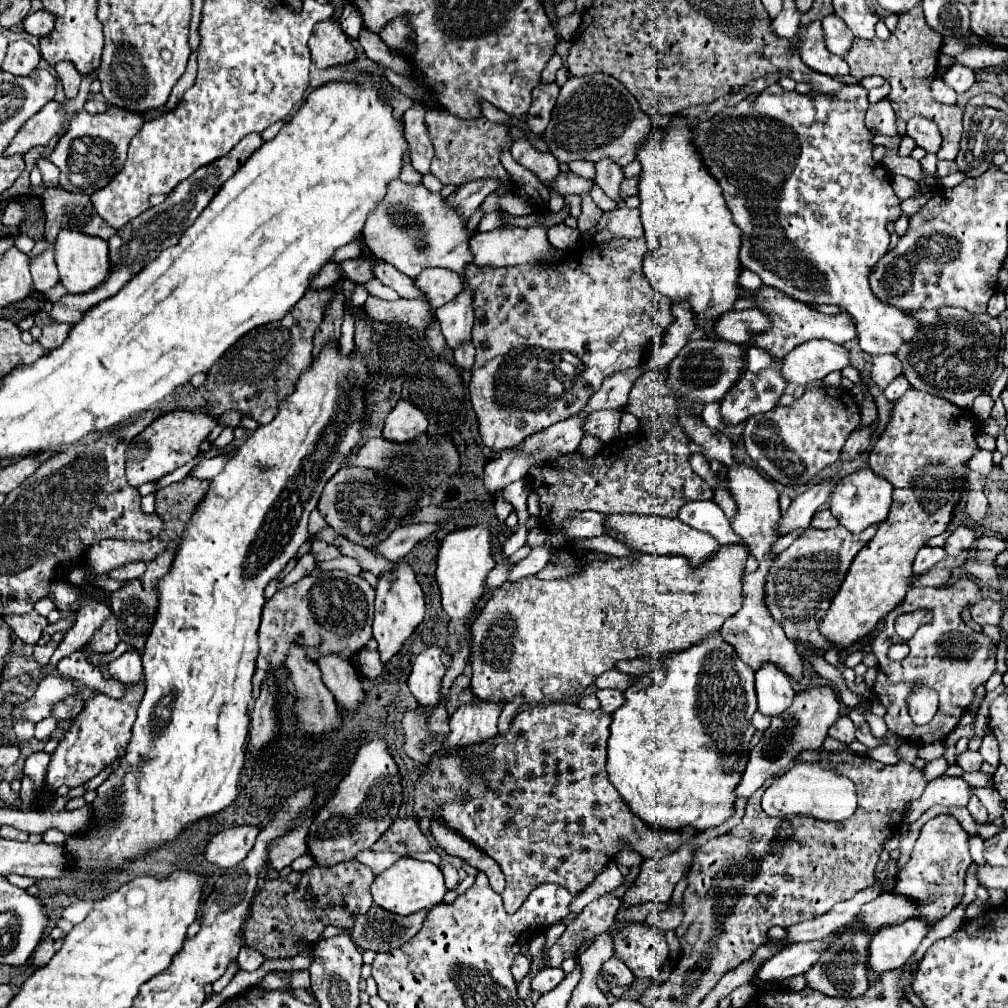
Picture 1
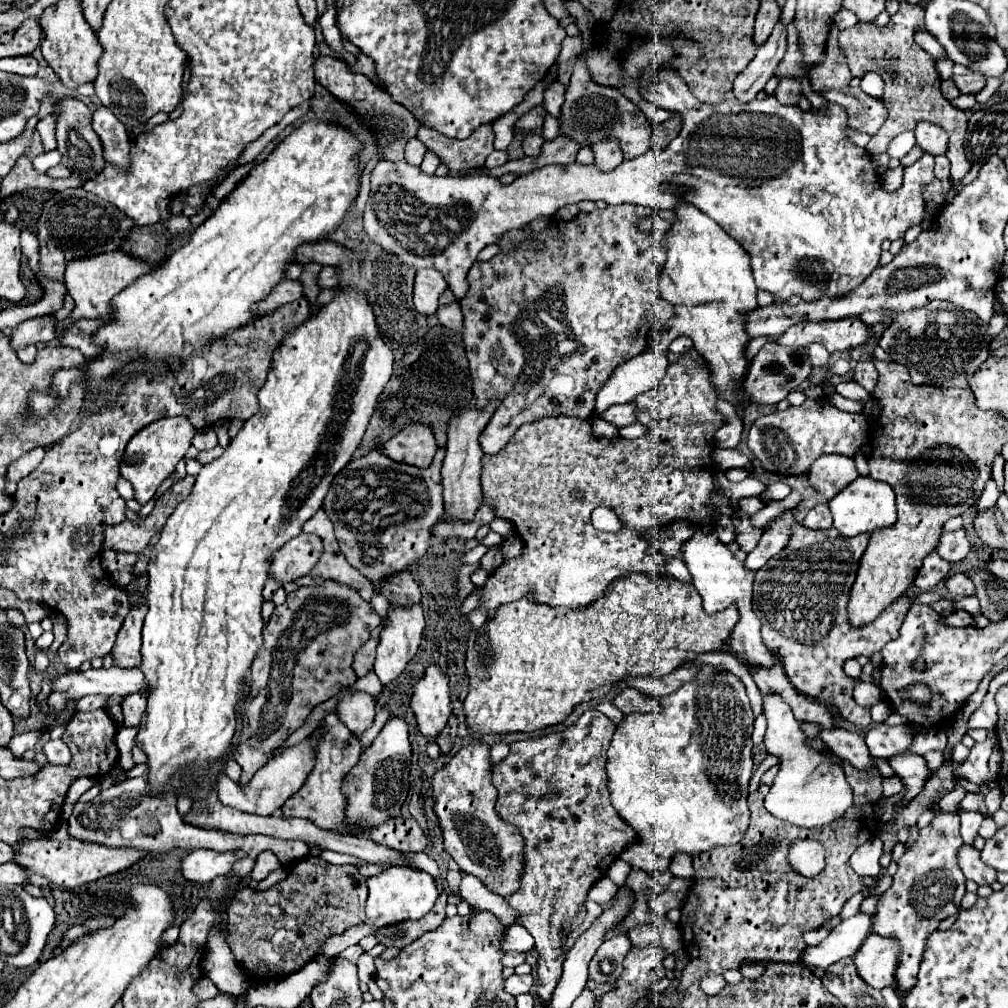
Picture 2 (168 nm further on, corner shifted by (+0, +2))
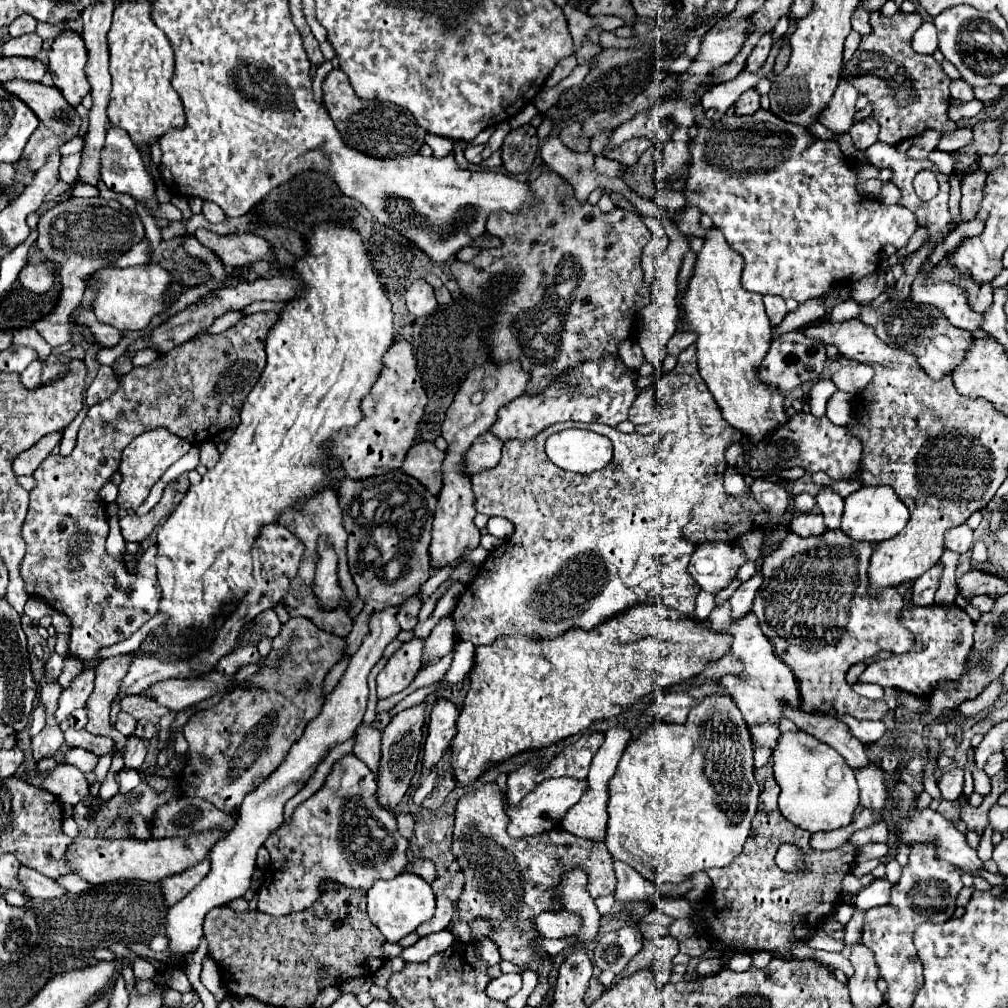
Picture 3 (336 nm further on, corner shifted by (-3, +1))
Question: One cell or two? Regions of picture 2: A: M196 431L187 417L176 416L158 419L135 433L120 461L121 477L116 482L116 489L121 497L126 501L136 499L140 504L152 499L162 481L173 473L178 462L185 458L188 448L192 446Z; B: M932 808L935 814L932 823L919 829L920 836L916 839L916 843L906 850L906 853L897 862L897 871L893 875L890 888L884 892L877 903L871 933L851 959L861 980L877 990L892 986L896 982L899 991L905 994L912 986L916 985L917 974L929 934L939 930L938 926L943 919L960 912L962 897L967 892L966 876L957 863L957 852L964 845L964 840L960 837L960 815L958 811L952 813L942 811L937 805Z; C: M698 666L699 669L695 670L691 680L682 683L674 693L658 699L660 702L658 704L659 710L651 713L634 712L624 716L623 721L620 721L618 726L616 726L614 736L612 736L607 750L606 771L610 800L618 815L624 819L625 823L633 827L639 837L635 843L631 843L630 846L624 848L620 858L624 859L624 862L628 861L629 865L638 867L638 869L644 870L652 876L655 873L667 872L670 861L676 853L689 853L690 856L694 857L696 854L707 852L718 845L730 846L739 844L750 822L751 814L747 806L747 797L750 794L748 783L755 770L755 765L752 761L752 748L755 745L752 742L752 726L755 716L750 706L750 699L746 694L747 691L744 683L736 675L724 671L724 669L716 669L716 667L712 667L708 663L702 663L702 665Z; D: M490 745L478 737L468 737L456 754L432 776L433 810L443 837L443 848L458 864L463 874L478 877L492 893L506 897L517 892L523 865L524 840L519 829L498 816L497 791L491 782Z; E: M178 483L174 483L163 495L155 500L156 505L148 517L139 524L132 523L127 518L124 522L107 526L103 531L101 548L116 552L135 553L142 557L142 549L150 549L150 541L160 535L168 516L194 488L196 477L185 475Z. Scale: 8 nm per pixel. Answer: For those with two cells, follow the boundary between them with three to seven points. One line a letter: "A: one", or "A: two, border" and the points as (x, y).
A: two, border (121, 476), (131, 485), (135, 498)
B: two, border (871, 932), (883, 936), (892, 936), (899, 944), (900, 956), (894, 972), (895, 981)
C: one
D: one
E: one

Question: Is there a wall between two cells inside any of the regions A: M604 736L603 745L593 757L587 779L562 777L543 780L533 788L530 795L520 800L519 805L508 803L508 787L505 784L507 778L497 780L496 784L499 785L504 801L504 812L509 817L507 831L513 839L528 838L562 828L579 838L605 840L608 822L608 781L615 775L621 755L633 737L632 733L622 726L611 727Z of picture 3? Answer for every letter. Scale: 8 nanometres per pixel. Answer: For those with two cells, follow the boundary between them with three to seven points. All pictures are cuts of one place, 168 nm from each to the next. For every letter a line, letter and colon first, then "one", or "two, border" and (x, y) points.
A: two, border (587, 778), (586, 791), (562, 817), (560, 827)

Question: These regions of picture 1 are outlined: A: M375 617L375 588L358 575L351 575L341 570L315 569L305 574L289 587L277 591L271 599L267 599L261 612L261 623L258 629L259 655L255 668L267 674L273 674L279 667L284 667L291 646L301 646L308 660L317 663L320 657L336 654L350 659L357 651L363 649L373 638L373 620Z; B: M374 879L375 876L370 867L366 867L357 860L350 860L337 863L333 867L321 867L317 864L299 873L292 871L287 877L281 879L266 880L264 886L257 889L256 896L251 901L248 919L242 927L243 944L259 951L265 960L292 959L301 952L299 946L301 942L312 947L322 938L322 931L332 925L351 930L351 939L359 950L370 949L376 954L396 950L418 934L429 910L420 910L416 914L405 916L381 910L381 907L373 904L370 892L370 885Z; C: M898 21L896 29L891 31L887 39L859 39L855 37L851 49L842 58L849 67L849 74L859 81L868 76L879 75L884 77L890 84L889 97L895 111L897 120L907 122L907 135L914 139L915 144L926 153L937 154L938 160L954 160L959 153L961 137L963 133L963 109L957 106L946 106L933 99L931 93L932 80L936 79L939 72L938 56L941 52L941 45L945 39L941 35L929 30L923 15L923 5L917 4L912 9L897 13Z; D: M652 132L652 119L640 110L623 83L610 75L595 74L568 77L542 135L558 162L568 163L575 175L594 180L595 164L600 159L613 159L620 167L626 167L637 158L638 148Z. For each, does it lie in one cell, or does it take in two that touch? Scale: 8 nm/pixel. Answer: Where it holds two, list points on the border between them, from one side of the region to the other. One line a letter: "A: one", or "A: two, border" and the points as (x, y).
A: one
B: two, border (373, 904), (364, 914), (360, 914), (354, 920), (352, 929)
C: two, border (906, 121), (918, 115), (929, 118), (935, 124), (941, 135), (941, 144), (937, 154)
D: two, border (595, 163), (591, 160), (574, 159), (568, 164)

